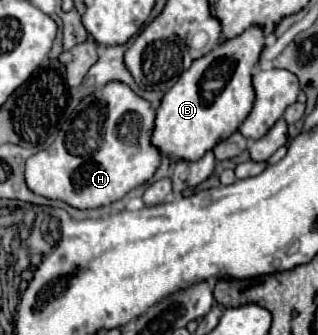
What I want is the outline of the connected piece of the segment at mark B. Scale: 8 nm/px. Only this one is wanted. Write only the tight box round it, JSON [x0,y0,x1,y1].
[151,26,263,162]

